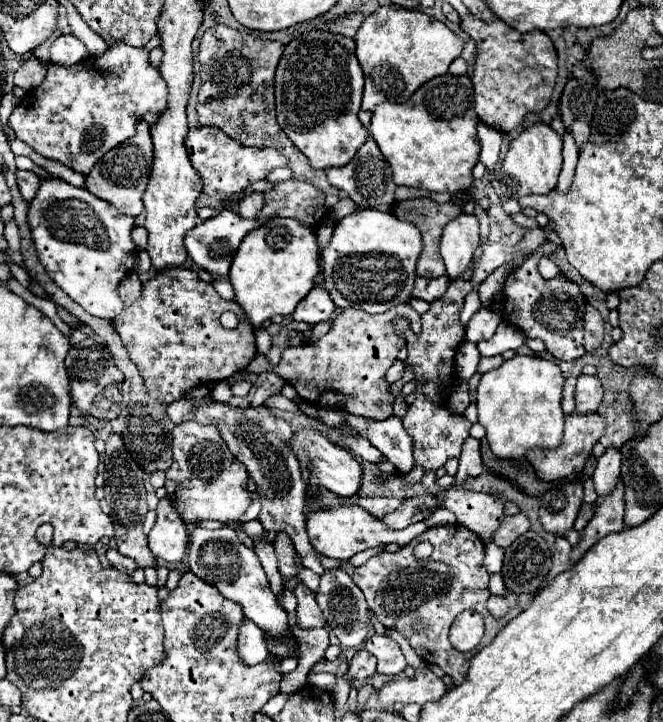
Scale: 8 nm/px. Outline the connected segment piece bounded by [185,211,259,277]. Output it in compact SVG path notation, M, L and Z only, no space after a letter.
M221 211L219 215L197 223L185 237L185 249L189 253L189 257L195 261L195 265L199 265L201 269L209 271L215 277L227 277L231 261L233 261L233 253L237 251L239 243L243 241L243 237L253 231L255 227L259 227L257 221L249 221L239 217L237 213L231 211Z

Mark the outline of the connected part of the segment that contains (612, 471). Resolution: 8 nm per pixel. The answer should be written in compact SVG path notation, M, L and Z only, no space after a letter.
M607 449L597 463L597 469L593 473L593 483L595 491L599 497L609 495L615 491L619 483L619 467L621 467L621 453L617 449Z

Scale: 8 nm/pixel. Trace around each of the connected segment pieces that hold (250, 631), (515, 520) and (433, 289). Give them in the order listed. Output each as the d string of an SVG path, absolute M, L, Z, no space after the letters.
M245 619L239 627L237 653L239 653L239 659L243 659L245 665L259 665L269 657L263 631L249 619Z
M517 513L517 515L511 515L511 517L505 517L499 525L499 529L493 533L493 543L499 545L499 547L509 547L519 535L523 535L525 531L529 529L529 519L523 515L523 513Z
M417 277L411 295L413 297L419 297L419 299L423 299L427 303L431 303L431 301L439 299L445 293L447 283L449 283L447 277L437 277L437 279L431 279L431 281L429 279L423 279L423 277Z

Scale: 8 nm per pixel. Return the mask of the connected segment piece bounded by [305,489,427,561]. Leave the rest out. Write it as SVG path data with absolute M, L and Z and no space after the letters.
M307 489L307 511L305 511L305 531L309 535L309 541L313 543L313 549L321 555L327 555L331 559L343 561L353 557L359 551L365 551L369 547L377 547L381 543L399 543L407 545L415 537L419 537L427 525L425 523L413 523L401 531L391 531L383 523L379 523L373 515L369 515L363 507L357 507L355 503L341 503L341 507L321 507L317 503L319 493L313 493Z

